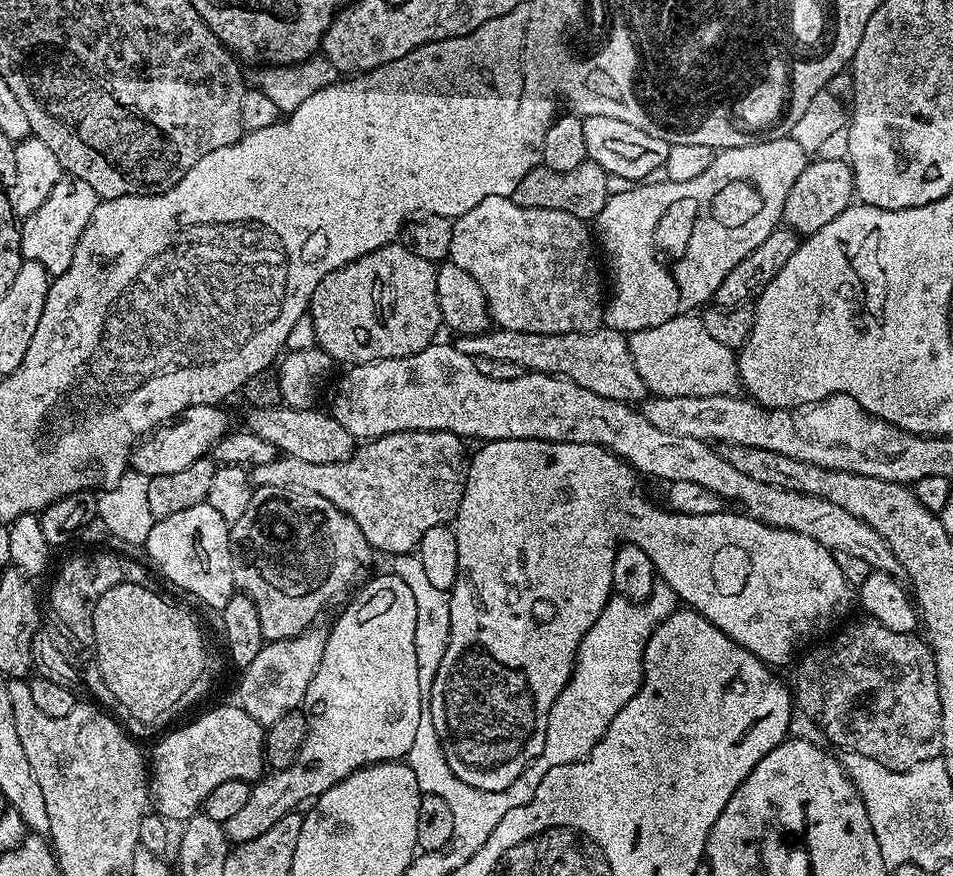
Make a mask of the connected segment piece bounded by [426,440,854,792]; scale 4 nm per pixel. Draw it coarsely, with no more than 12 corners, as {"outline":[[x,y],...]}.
{"outline":[[490,440],[426,702],[506,790],[620,541],[769,666],[854,604],[832,552],[655,508],[602,446]]}

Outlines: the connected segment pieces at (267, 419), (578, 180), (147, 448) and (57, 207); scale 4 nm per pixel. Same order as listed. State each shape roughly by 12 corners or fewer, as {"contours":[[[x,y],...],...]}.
{"contours":[[[252,408],[247,427],[302,462],[342,462],[358,447],[335,415]],[[530,170],[518,206],[566,210],[592,222],[608,201],[608,173],[574,170]],[[215,404],[190,406],[132,449],[146,476],[205,459],[229,435]],[[61,175],[20,224],[20,255],[63,274],[100,204]]]}

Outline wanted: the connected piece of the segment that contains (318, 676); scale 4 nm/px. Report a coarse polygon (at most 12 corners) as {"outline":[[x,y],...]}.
{"outline":[[376,576],[331,625],[306,742],[224,825],[407,757],[422,701],[414,597]]}

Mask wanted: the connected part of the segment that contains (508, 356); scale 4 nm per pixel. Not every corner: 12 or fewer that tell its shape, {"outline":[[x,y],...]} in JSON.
{"outline":[[498,326],[459,335],[472,359],[564,376],[612,401],[646,396],[627,337]]}

